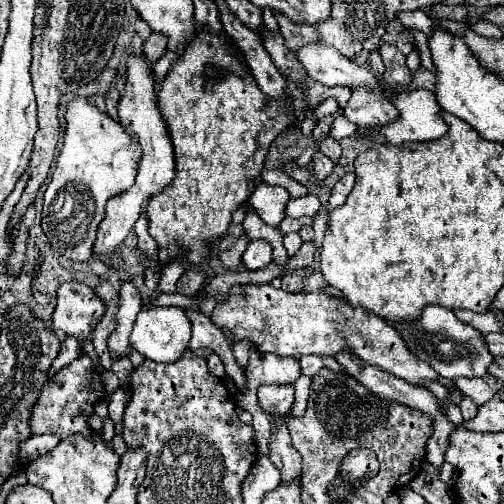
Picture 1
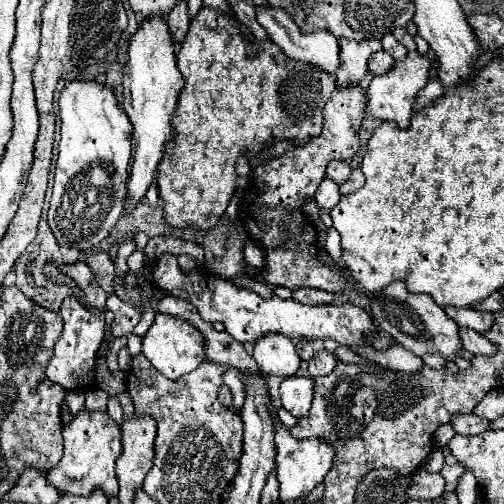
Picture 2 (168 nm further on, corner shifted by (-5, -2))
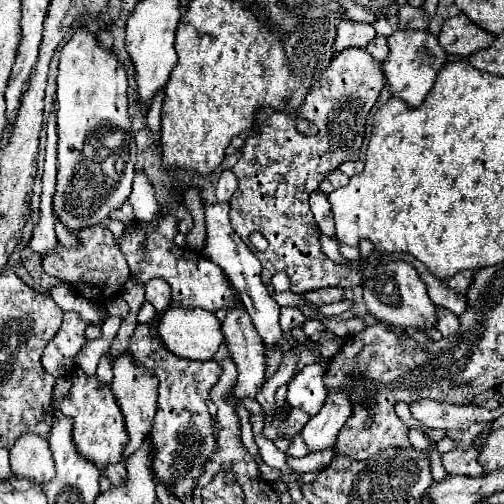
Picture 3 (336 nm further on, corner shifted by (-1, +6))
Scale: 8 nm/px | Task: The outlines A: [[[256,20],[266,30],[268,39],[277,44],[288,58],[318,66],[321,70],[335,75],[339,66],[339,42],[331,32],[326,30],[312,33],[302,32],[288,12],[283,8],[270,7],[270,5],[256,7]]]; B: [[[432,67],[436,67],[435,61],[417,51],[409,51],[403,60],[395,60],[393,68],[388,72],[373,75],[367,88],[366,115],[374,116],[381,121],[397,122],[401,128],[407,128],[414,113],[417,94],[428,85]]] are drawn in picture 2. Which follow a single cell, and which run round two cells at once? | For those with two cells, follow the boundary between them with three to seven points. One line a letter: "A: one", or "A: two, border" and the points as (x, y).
A: one
B: one

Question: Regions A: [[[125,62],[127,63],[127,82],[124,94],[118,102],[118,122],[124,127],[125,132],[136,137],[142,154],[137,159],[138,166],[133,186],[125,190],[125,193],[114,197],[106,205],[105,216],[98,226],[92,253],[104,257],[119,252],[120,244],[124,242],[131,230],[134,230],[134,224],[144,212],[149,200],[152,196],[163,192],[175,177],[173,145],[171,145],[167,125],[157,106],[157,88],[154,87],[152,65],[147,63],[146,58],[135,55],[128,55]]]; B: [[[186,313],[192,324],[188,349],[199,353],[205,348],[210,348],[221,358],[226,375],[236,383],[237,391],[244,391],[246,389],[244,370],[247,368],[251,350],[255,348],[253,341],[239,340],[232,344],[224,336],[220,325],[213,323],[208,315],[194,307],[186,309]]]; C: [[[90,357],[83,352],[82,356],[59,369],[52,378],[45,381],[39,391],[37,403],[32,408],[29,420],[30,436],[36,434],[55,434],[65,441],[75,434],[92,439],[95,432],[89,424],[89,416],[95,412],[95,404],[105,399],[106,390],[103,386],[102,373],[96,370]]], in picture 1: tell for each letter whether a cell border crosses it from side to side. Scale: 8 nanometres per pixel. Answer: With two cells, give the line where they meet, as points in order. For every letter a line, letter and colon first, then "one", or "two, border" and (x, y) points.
A: one
B: two, border (232, 344), (231, 351), (235, 362), (243, 370)
C: one

